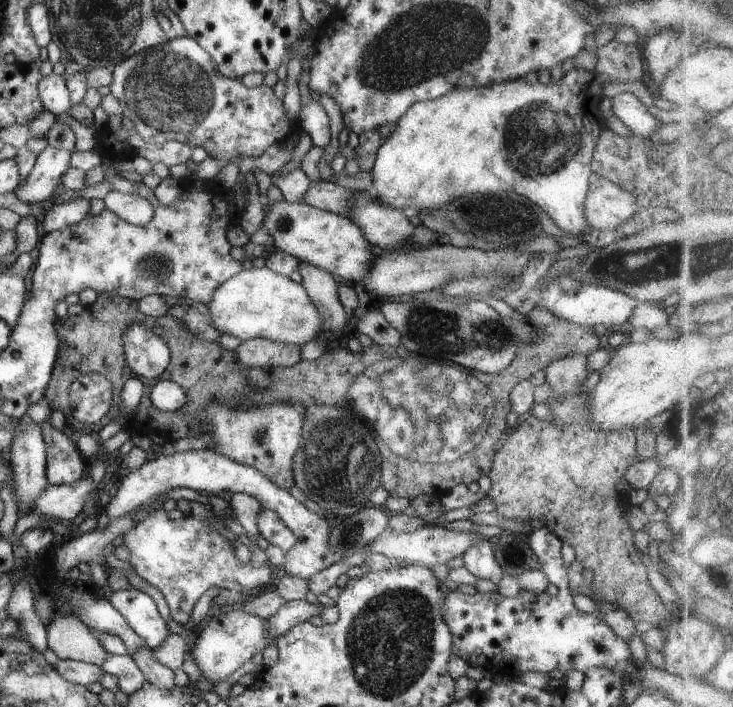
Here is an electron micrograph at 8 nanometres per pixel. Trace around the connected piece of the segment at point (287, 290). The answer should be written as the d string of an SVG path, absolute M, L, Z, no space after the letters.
M261 262L249 270L244 269L222 283L214 290L207 304L212 318L212 326L220 334L230 334L244 341L256 338L268 338L272 342L304 346L324 334L327 338L326 326L322 326L322 314L314 306L308 292L301 283L290 277L280 275Z

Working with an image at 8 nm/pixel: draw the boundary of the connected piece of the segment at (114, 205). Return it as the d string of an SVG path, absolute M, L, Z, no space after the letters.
M109 191L104 200L105 208L122 221L134 226L146 226L154 216L154 206L150 200L138 194Z

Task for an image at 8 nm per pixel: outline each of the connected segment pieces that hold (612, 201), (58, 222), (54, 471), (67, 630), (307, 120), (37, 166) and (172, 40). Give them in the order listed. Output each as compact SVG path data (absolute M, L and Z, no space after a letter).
M600 175L590 176L590 186L584 200L584 216L590 228L614 230L622 222L634 218L640 208L634 196L616 183Z
M83 197L56 204L52 210L44 216L42 228L45 234L62 230L66 226L72 226L76 222L82 222L83 218L90 215L90 202Z
M49 417L41 423L46 443L46 480L48 485L66 485L80 480L88 471L71 435L63 434L50 423Z
M74 615L55 618L48 622L45 628L47 648L59 659L72 659L102 666L110 656L88 626Z
M313 99L300 108L299 125L308 132L316 149L324 149L331 141L330 118L326 110Z
M48 145L36 159L28 178L21 180L14 190L17 198L26 204L52 201L53 194L70 167L72 150L56 150Z
M172 34L166 42L162 42L162 44L158 44L158 46L143 49L142 52L134 54L134 56L129 56L122 60L122 62L118 62L118 66L112 68L112 82L109 84L109 88L110 92L118 98L118 102L123 110L123 115L134 122L134 128L137 133L140 133L144 142L158 146L173 142L178 144L186 143L186 146L202 147L202 150L207 150L210 156L217 158L223 168L230 166L232 158L236 158L237 156L252 157L258 160L259 156L262 156L272 144L290 138L290 136L292 136L292 130L294 130L294 122L290 120L290 116L288 112L286 112L282 100L276 96L273 88L267 85L262 85L258 88L250 88L242 84L241 80L225 77L223 74L220 74L219 69L216 64L214 64L212 58L210 58L208 52L206 52L198 42L194 42L192 38L186 36L178 37Z

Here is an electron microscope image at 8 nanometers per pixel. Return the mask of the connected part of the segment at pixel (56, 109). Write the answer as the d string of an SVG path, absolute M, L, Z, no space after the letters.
M50 74L39 82L40 102L44 110L55 116L66 114L71 109L69 90L62 75Z

